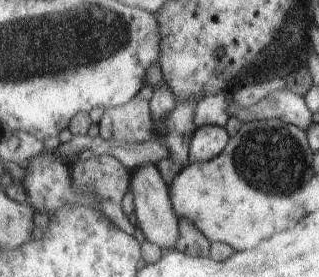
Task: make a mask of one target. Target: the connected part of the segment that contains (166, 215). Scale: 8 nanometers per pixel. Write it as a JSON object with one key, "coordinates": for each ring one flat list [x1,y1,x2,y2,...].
{"coordinates":[[145,163,134,169,133,192,135,193,136,213,138,215,138,225,144,235,152,243,162,247,177,250,183,231,181,231,182,217,175,209,172,186,167,183,165,175,155,163]]}

